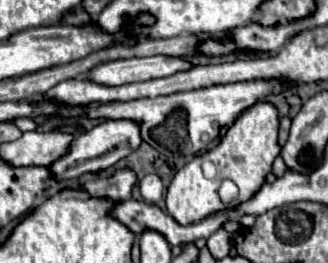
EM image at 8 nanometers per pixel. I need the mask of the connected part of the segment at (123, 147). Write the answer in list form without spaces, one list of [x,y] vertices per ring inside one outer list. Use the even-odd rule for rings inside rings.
[[[111,119],[105,121],[97,127],[93,127],[91,131],[87,131],[85,135],[79,135],[73,141],[73,147],[69,151],[67,157],[55,161],[51,165],[53,173],[55,173],[55,181],[67,181],[67,179],[75,179],[83,173],[97,173],[103,171],[107,167],[111,167],[113,163],[117,163],[119,159],[127,157],[129,153],[133,153],[139,145],[141,145],[141,127],[137,127],[137,123],[133,123],[133,119]]]

